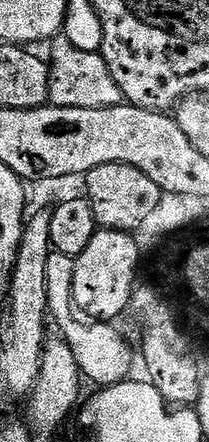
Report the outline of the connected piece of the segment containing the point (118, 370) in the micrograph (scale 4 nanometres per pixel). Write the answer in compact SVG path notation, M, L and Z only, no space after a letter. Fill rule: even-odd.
M52 251L47 264L47 311L50 319L57 327L58 335L69 342L69 350L73 350L73 358L77 358L80 373L95 386L121 384L132 375L131 348L123 341L121 333L111 322L88 322L77 315L73 302L73 270L75 262L72 257ZM79 319L79 320L78 320ZM91 379L91 380L90 380Z

